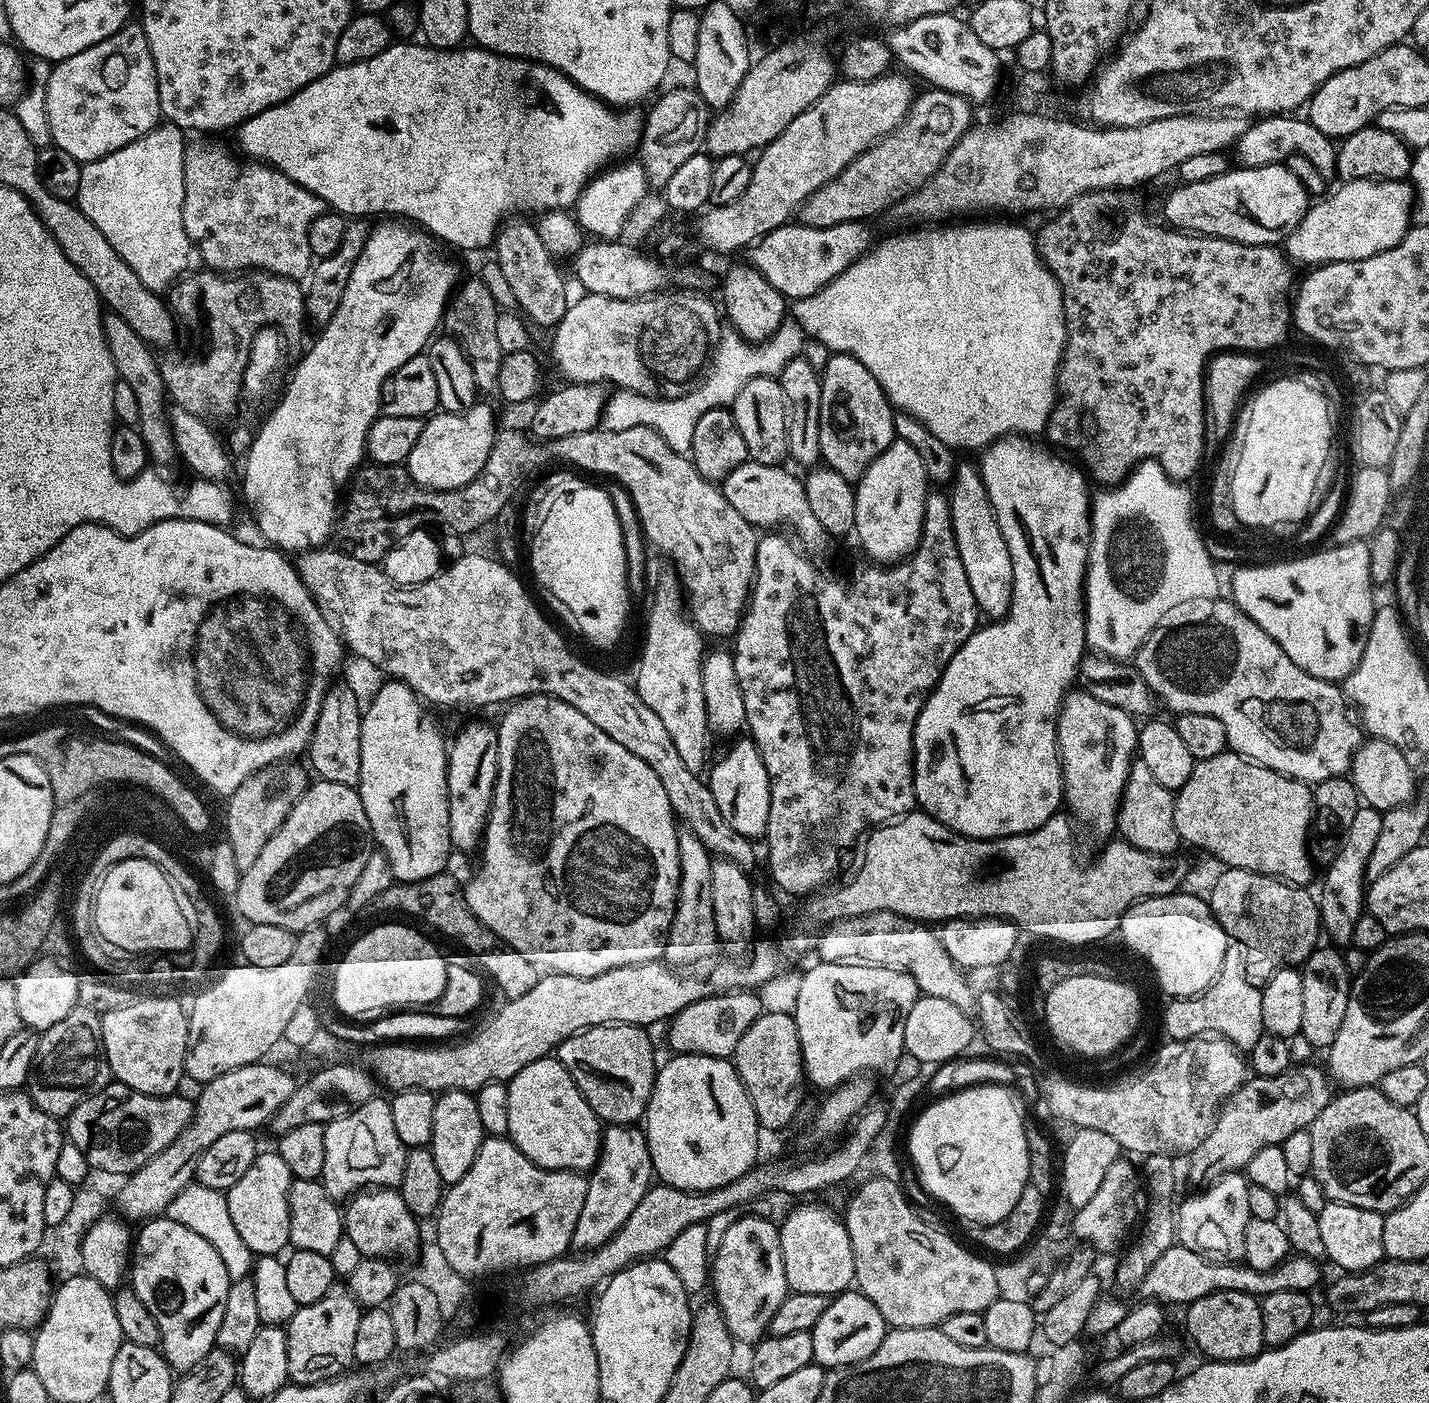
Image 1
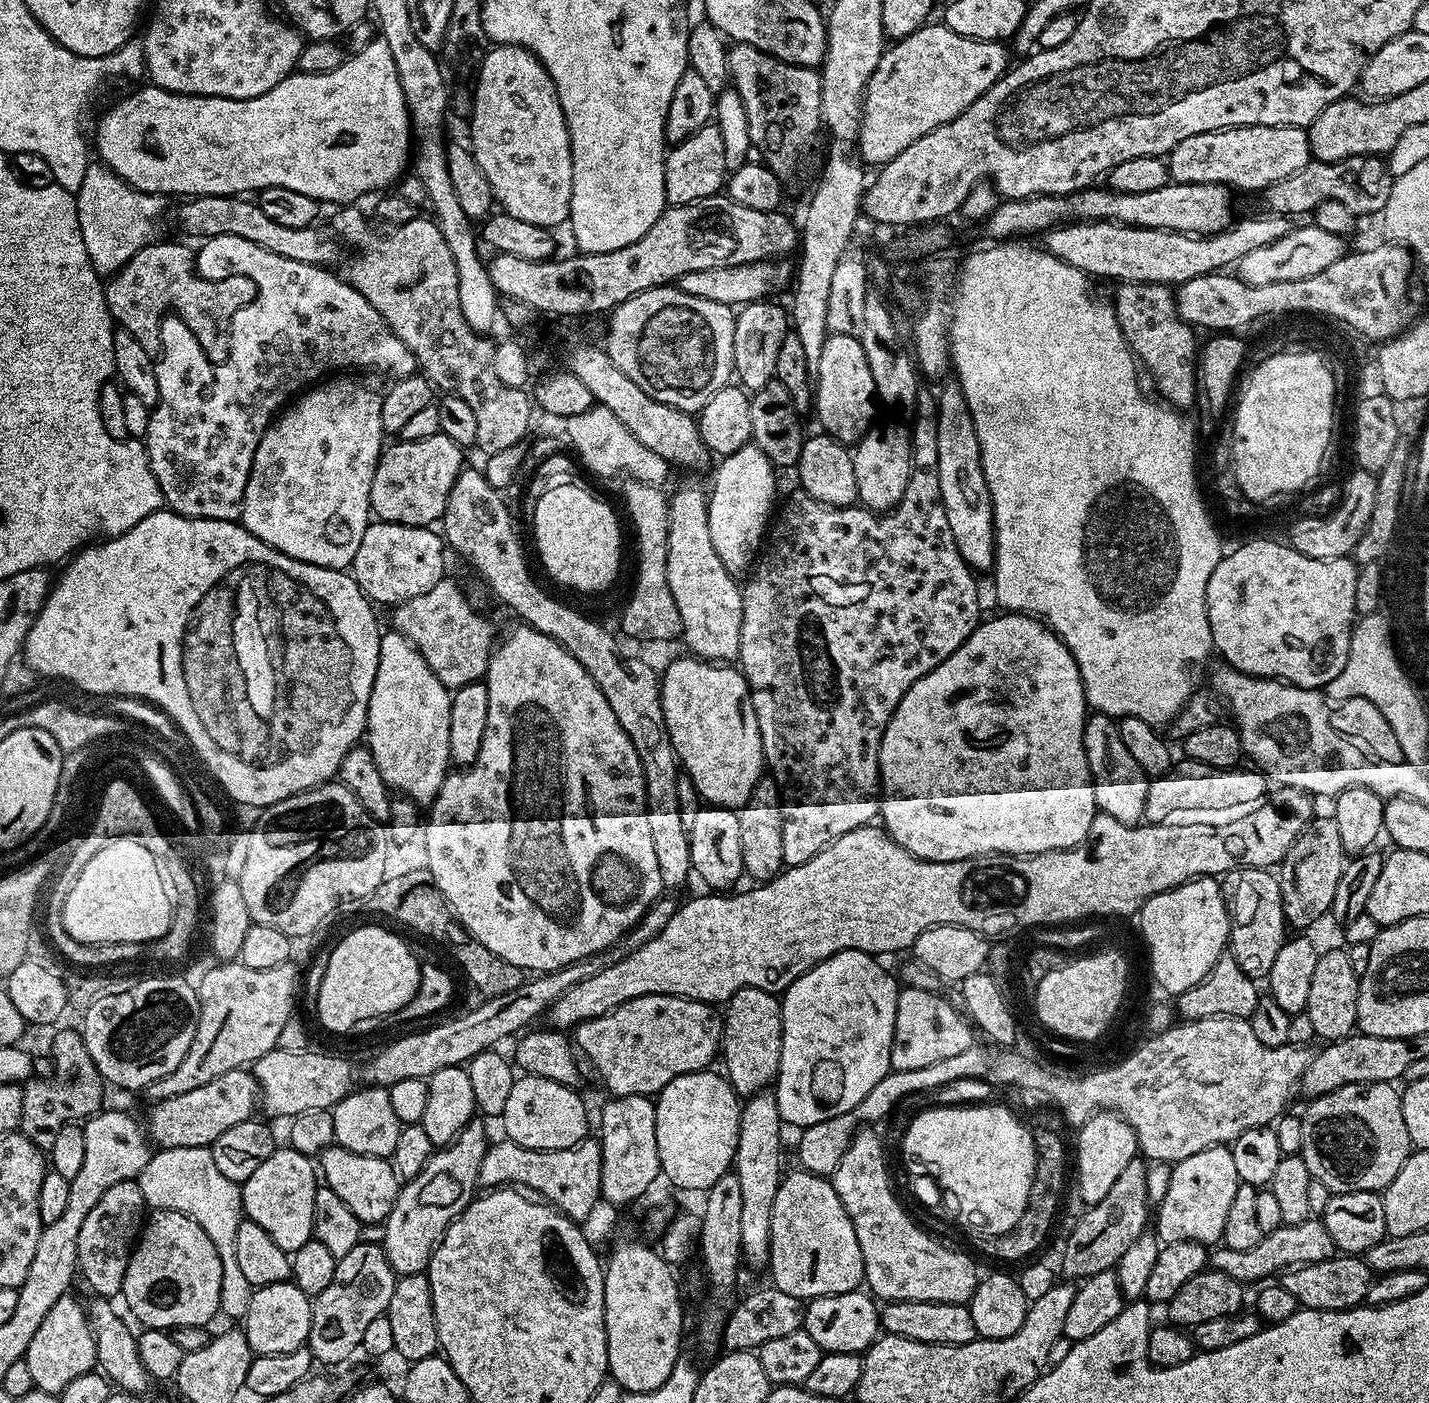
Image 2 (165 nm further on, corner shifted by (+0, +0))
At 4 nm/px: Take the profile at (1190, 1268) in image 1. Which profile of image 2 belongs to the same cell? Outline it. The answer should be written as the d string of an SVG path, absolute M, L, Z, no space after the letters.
M1309 1218L1309 1220L1301 1224L1285 1224L1284 1227L1265 1234L1260 1240L1260 1244L1254 1246L1249 1252L1238 1252L1223 1246L1217 1247L1215 1251L1210 1256L1210 1264L1215 1271L1224 1272L1237 1282L1245 1282L1244 1280L1260 1280L1259 1282L1264 1282L1269 1279L1267 1276L1272 1276L1275 1272L1284 1274L1303 1265L1322 1263L1329 1260L1334 1256L1337 1247L1336 1243L1330 1238L1326 1226L1319 1219Z

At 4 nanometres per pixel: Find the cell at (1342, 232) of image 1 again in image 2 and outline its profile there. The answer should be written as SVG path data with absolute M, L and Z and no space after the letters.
M1293 227L1292 231L1270 245L1261 246L1250 254L1242 257L1238 263L1238 276L1250 287L1267 286L1274 282L1290 282L1291 280L1305 280L1314 274L1322 274L1334 262L1341 260L1346 254L1345 237L1338 234L1323 232L1320 228Z

